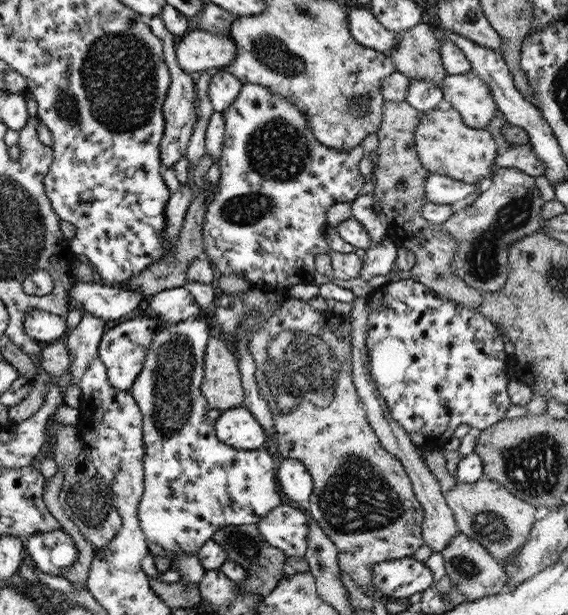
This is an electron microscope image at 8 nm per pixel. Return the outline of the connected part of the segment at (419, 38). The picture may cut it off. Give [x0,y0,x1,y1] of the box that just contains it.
[389,23,448,87]

